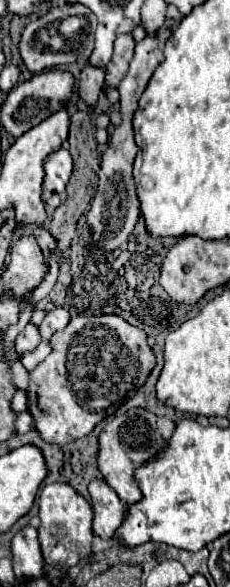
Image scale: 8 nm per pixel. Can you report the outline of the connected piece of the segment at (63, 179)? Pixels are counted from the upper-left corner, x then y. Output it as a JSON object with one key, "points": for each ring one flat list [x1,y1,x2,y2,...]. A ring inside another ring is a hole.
{"points":[[65,148,57,150,55,154,51,154,45,160,45,182,43,182,43,188,47,192,61,194,65,190,65,184,67,184,69,176,71,176,71,168,73,168,71,154]]}

